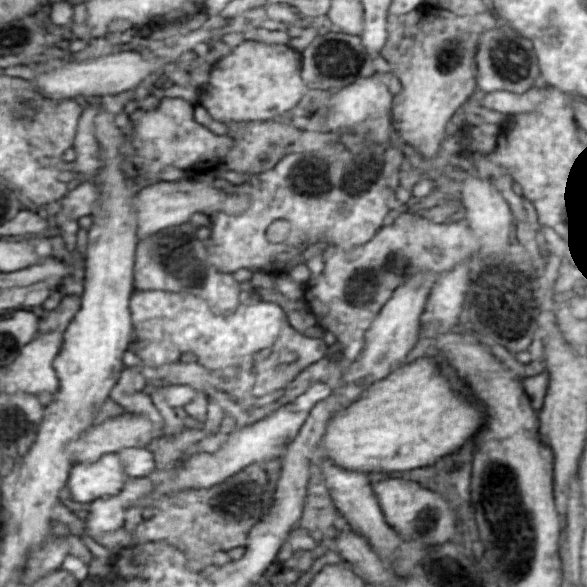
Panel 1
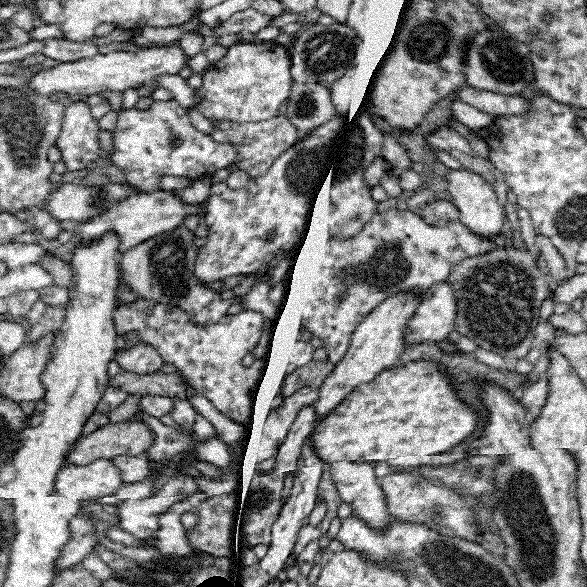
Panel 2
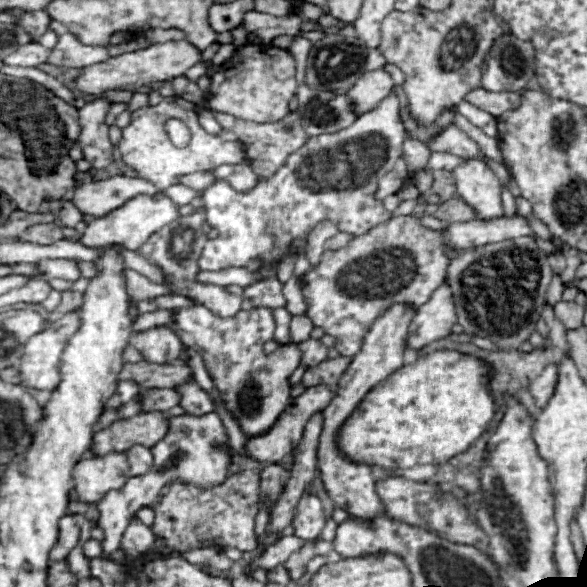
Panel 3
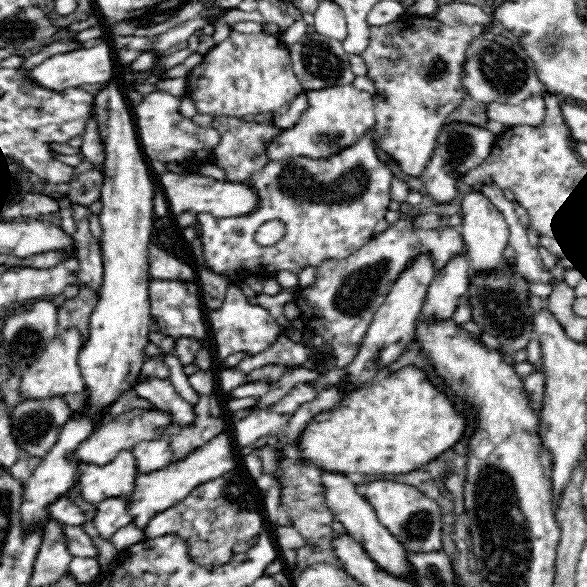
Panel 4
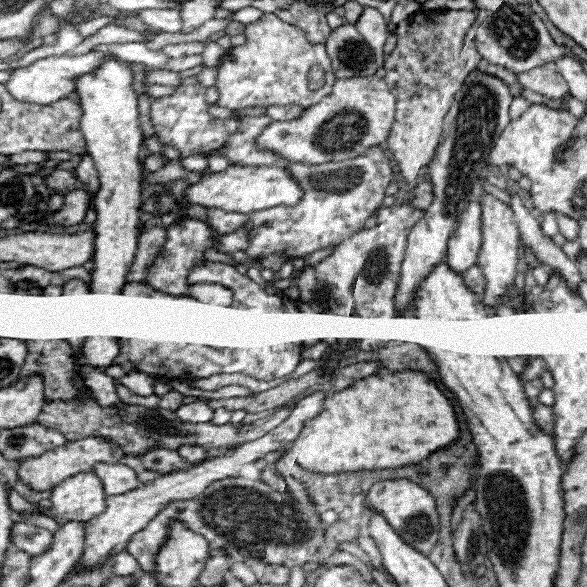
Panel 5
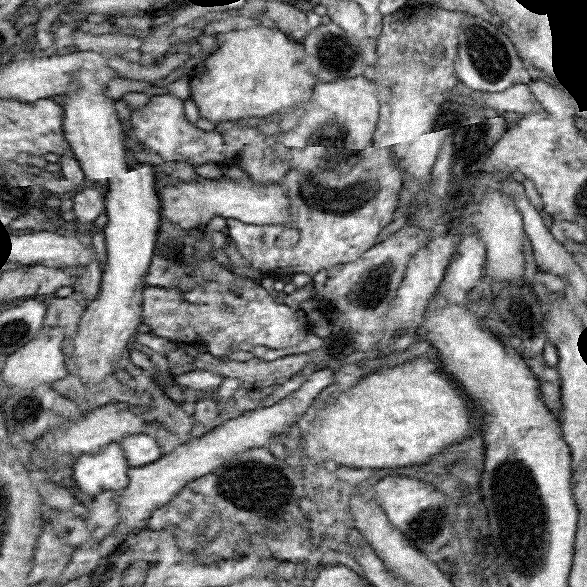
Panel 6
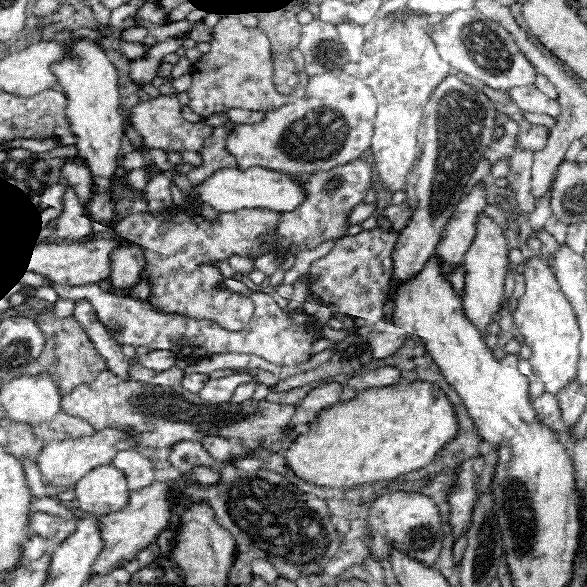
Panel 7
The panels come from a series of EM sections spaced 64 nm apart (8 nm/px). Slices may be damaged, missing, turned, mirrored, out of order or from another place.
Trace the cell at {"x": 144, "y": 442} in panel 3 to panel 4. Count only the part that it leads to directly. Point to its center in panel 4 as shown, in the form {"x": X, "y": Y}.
{"x": 102, "y": 445}

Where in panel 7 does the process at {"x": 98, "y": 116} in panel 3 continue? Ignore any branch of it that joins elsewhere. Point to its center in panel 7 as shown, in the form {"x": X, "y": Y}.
{"x": 77, "y": 177}

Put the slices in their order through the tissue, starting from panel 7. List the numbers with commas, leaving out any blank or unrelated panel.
7, 5, 6, 4, 1, 2, 3

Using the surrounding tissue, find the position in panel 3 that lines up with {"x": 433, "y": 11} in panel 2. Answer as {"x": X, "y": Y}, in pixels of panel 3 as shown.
{"x": 457, "y": 22}

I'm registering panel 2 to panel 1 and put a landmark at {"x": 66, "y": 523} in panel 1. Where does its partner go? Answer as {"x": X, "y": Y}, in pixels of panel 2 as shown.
{"x": 84, "y": 523}

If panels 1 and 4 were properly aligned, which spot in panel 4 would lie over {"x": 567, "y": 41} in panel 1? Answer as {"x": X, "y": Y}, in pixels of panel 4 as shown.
{"x": 565, "y": 51}

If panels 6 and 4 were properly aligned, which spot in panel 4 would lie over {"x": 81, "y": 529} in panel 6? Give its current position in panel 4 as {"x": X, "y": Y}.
{"x": 80, "y": 537}

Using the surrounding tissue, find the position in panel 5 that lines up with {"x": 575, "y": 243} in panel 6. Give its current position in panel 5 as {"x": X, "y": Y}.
{"x": 566, "y": 241}

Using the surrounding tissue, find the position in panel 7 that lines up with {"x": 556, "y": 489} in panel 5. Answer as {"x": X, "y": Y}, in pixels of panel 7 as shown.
{"x": 568, "y": 490}

